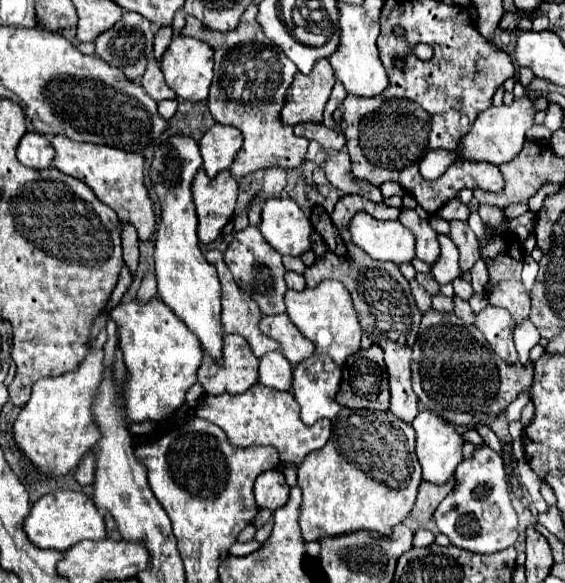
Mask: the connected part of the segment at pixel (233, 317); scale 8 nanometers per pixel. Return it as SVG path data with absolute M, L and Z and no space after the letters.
M213 249L213 251L205 253L205 259L207 259L211 265L215 265L217 273L219 273L219 281L221 281L221 325L223 325L223 331L225 331L225 333L237 333L237 335L245 337L247 343L251 345L251 351L253 351L257 357L263 357L265 353L279 349L279 343L277 343L275 339L271 339L271 337L267 337L267 335L263 335L263 333L259 331L261 309L257 307L257 303L255 303L249 295L245 295L243 291L239 291L239 287L235 285L235 281L233 281L233 277L231 277L229 267L227 267L225 261L223 261L223 253L217 251L217 249Z

